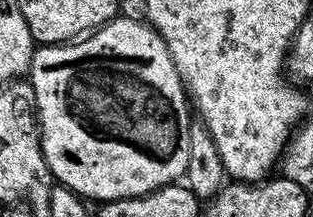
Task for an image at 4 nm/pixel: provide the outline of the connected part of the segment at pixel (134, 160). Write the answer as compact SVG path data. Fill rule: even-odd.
M115 17L112 22L89 32L77 41L39 46L32 57L28 72L28 80L30 79L31 85L34 86L34 103L38 106L38 123L42 126L42 131L40 130L42 156L46 158L50 174L61 186L75 191L86 201L91 201L90 199L109 201L147 195L149 191L177 184L185 176L188 165L188 129L192 122L192 107L188 102L186 88L182 86L180 77L176 73L176 65L172 65L172 57L164 41L149 23L141 18L138 18L139 20L122 18Z

